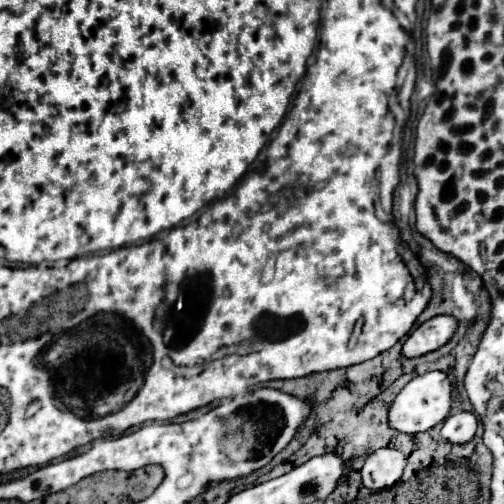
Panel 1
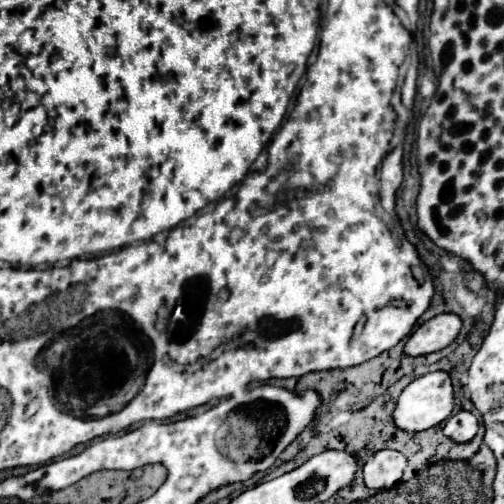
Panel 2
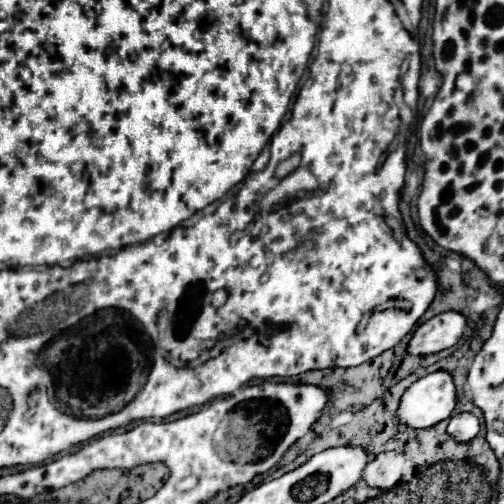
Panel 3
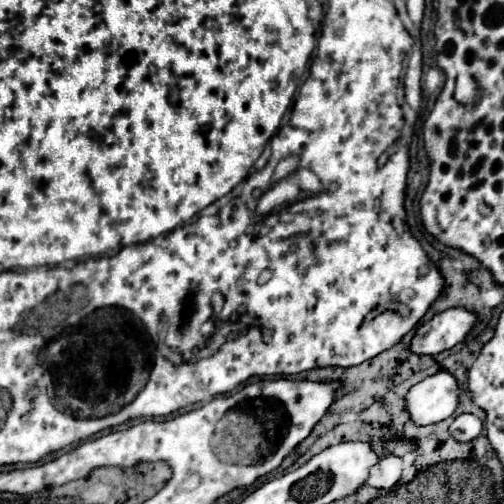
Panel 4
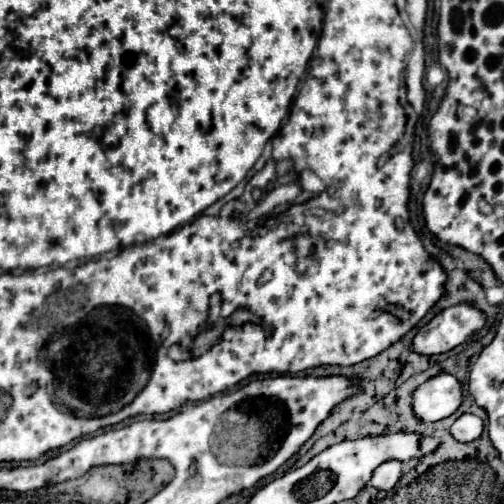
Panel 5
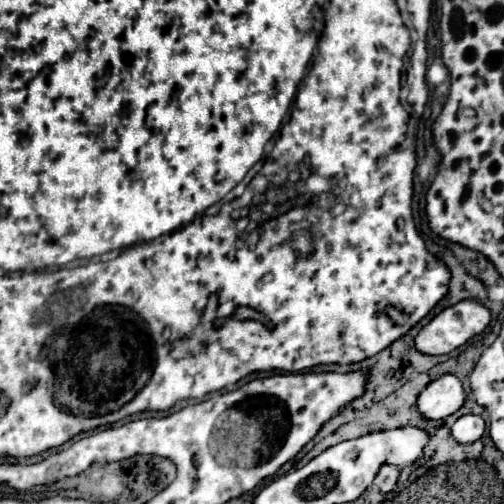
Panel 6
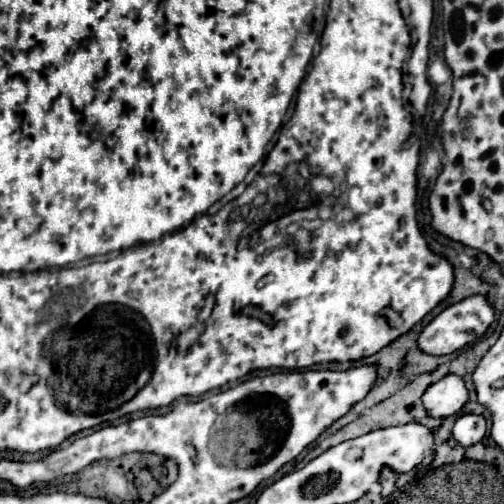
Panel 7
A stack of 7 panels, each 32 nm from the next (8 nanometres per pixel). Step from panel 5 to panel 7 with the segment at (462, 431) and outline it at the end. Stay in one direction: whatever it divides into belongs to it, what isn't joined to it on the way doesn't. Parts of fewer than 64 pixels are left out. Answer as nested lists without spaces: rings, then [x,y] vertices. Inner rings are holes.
[[[464,414],[456,420],[456,424],[452,428],[452,434],[458,440],[458,444],[472,446],[472,444],[476,444],[484,438],[486,420],[482,416],[476,416],[476,414]]]

